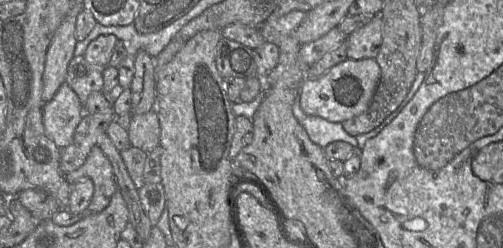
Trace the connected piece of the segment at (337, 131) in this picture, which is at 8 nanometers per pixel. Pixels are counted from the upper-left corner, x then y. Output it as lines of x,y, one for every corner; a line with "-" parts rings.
297,94
297,98
296,98
294,104
293,104
292,110
293,110
293,114
297,118
297,120
300,122
300,124
306,130
306,132
307,132
309,138
311,139
311,141
313,141
318,146
320,146
322,148
325,148
327,145
329,145
332,142
344,141
344,142
347,142
347,143
351,144
354,148
359,148
359,143
358,143
356,137
348,134
344,130
342,123
330,122
330,121
325,120
321,117
311,116
311,115
306,114
303,111
303,109
301,108
300,102
298,100
298,94

